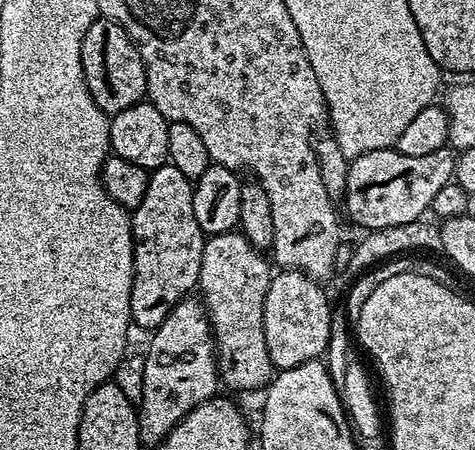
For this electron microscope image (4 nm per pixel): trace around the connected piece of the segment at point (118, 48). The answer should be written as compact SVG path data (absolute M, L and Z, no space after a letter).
M97 18L89 30L85 30L85 42L81 42L81 66L89 94L101 110L113 117L121 110L140 103L147 94L147 75L141 54L120 24Z

